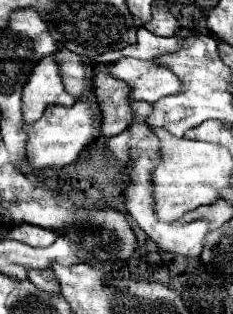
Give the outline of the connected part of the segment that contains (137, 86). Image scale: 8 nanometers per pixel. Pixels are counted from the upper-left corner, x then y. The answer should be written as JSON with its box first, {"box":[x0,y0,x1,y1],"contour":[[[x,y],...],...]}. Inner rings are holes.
{"box":[109,57,181,101],"contour":[[[133,57],[119,59],[109,67],[109,73],[117,79],[123,79],[131,87],[131,99],[137,101],[159,101],[167,95],[181,93],[181,79],[159,65],[157,59],[153,61],[141,61]]]}

